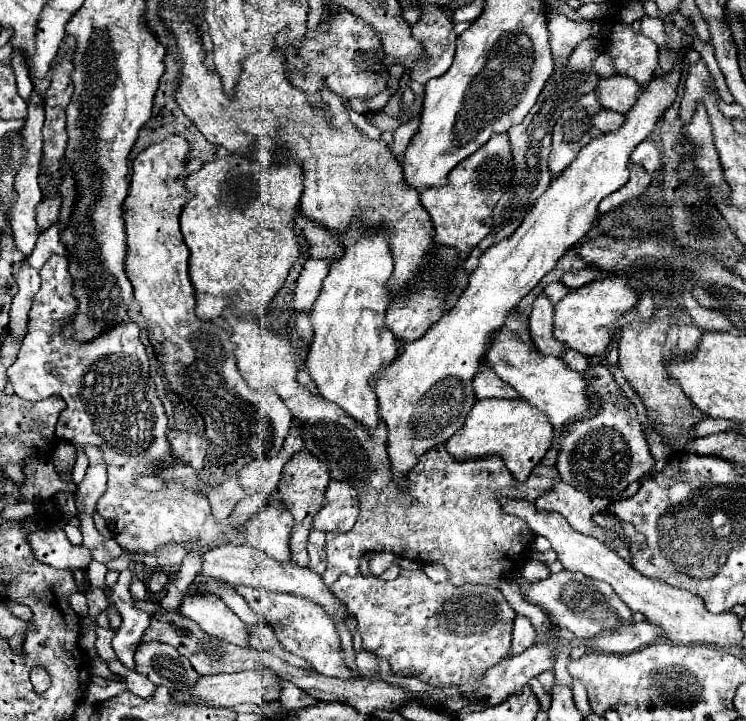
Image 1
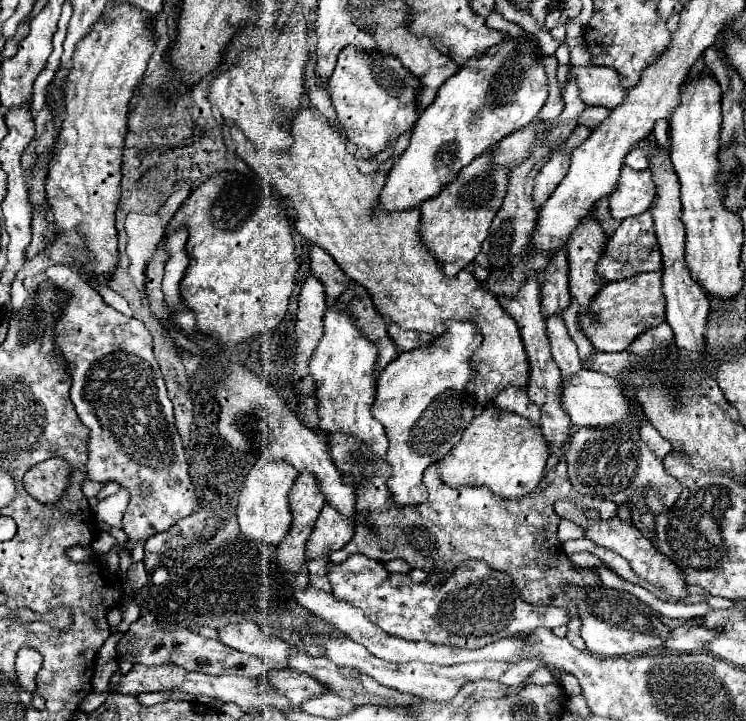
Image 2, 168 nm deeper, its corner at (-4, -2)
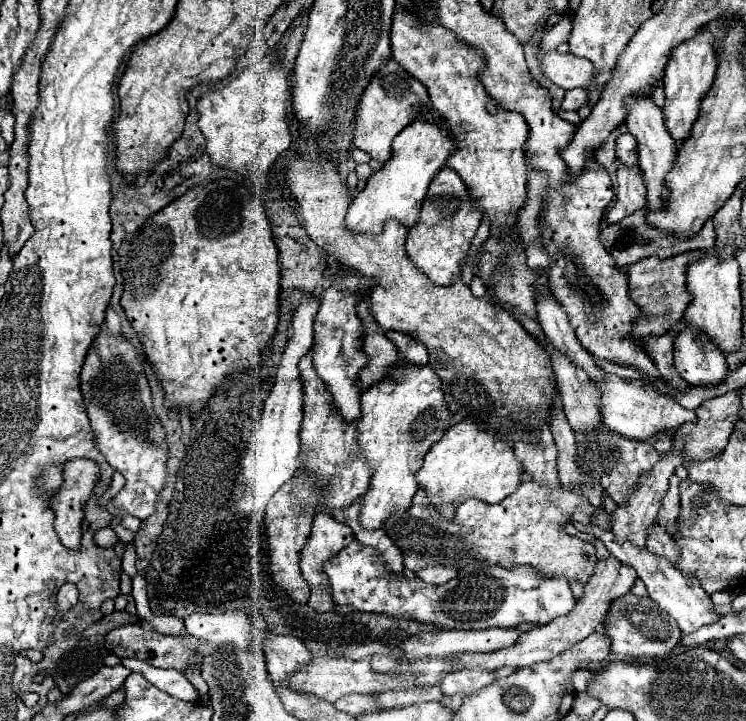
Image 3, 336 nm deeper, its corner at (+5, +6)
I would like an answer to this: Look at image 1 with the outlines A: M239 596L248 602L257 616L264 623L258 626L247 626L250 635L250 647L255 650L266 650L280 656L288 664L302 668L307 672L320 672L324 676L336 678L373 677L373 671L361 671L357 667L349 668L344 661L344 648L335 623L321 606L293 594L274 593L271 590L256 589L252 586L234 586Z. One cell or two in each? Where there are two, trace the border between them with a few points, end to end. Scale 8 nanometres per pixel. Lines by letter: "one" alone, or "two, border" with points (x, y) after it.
A: two, border (264, 622), (270, 627), (275, 637), (286, 650), (306, 659), (315, 670)

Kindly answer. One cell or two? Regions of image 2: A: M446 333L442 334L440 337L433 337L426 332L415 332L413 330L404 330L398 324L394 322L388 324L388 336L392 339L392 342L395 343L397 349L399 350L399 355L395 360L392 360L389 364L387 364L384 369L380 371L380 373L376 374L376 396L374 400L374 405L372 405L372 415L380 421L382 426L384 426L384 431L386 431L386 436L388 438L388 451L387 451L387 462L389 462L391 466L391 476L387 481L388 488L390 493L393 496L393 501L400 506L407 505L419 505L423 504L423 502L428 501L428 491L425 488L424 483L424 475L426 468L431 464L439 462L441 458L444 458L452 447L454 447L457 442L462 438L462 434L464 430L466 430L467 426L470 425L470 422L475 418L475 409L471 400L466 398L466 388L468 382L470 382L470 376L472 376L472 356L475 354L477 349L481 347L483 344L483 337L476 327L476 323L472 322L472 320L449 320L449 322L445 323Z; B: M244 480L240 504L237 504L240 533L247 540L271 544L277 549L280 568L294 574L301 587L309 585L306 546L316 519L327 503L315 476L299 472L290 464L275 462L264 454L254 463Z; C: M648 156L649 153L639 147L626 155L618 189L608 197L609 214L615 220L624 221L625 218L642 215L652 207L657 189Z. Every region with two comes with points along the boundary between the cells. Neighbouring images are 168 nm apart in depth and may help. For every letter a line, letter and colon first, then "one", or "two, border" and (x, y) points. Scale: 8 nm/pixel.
A: two, border (433, 338), (414, 349), (402, 350), (400, 352)
B: two, border (299, 473), (287, 494), (289, 510), (292, 516), (291, 525), (277, 548)
C: two, border (625, 166), (628, 165), (636, 170), (648, 169)

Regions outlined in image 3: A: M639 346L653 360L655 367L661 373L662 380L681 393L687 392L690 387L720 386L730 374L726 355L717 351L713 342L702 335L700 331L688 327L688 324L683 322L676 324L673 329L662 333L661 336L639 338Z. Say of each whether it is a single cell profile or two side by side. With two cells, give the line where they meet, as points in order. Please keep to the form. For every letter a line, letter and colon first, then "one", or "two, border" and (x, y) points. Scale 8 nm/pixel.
A: two, border (680, 324), (674, 339), (673, 363), (676, 371), (690, 386)

